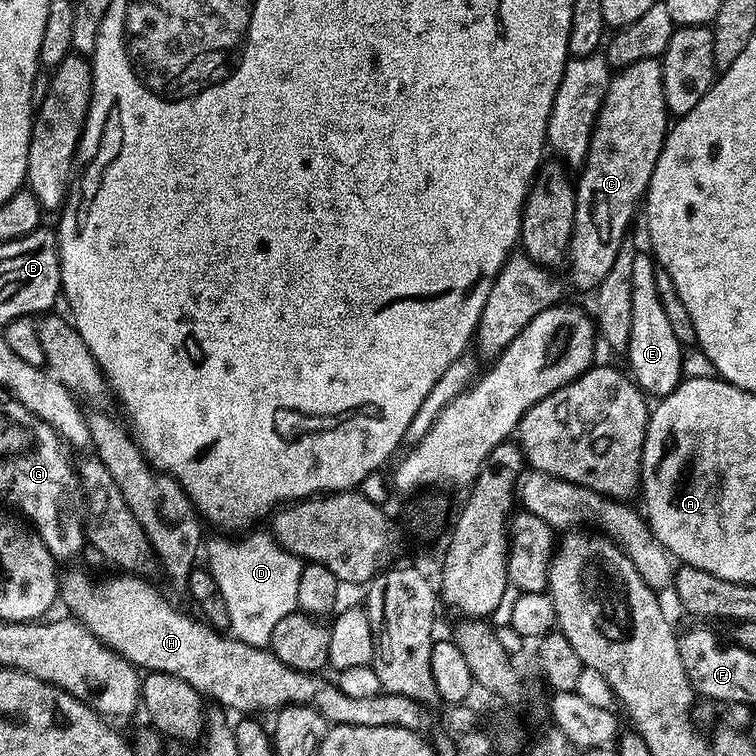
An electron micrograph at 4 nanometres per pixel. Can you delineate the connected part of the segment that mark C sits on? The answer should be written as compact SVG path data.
M659 59L634 62L619 69L611 77L604 101L597 112L596 124L590 138L589 152L579 169L576 186L576 209L574 210L574 230L568 247L566 269L572 275L572 284L576 288L594 290L606 278L618 250L626 243L624 236L632 219L636 216L636 207L641 207L645 199L648 183L656 173L658 154L664 149L664 139L670 129L670 113L666 106L666 94L662 90L662 63Z

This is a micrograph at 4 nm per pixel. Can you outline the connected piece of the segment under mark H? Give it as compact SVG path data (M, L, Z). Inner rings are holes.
M84 572L63 573L58 584L58 596L69 608L71 615L80 623L85 624L110 650L114 650L122 658L131 662L137 670L149 672L165 672L174 674L174 678L182 678L182 682L190 682L201 697L210 696L219 707L231 710L236 714L260 714L285 708L287 704L309 704L324 715L329 725L345 724L346 726L398 726L411 732L420 732L428 720L429 709L423 704L414 702L402 694L390 694L380 691L374 698L350 698L342 694L334 682L328 684L320 674L299 672L286 666L268 648L255 648L246 642L229 638L208 624L195 624L184 612L179 612L154 585L140 574L115 574L101 584L95 584Z

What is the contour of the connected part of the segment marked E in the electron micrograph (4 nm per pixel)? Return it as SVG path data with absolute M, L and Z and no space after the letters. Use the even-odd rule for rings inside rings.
M637 251L632 279L634 318L630 322L626 368L641 392L649 397L663 398L669 396L680 385L684 376L685 349L678 342L678 338L674 338L674 330L670 326L670 321L666 319L666 310L662 310L662 302L658 298L658 286L654 286L656 269L653 257L647 251Z

